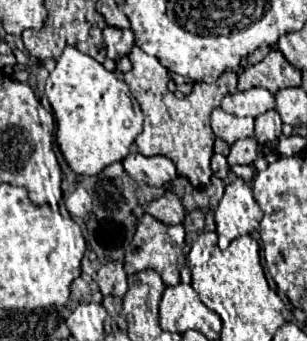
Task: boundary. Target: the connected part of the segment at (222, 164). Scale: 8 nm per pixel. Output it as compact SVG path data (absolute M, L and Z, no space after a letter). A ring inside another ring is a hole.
M216 154L214 160L212 160L212 172L218 176L218 178L226 178L226 172L228 172L228 164L226 164L226 158L222 154Z

